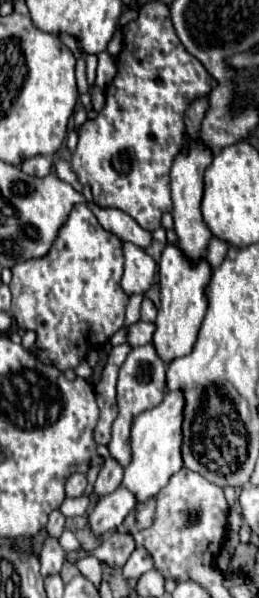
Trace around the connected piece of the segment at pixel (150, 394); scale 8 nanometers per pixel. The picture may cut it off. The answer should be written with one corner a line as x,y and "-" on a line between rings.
143,345
143,347
133,347
131,353
127,355
121,371
119,371
119,379
117,379
117,405
119,405
119,415
113,423
113,439
109,443
109,451
111,455
121,463
127,465
131,461
131,445
129,445
129,429
131,429
131,421
135,415
139,415
141,411
155,407
161,403
163,395
165,395
165,369
167,363
157,355
155,347

